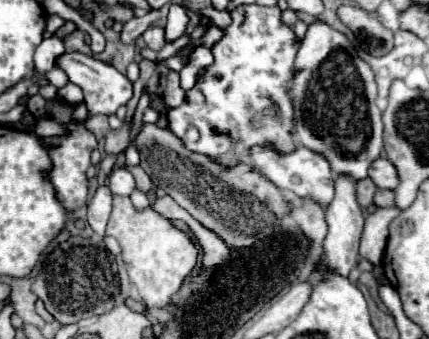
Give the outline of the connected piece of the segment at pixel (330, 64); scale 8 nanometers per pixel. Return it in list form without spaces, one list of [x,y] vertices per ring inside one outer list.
[[[316,21],[308,27],[306,37],[296,53],[294,75],[290,81],[290,97],[294,101],[294,135],[310,151],[322,155],[334,177],[350,177],[354,181],[368,177],[368,167],[382,153],[382,113],[376,107],[376,83],[372,69],[354,53],[348,39],[328,27],[322,21]]]

